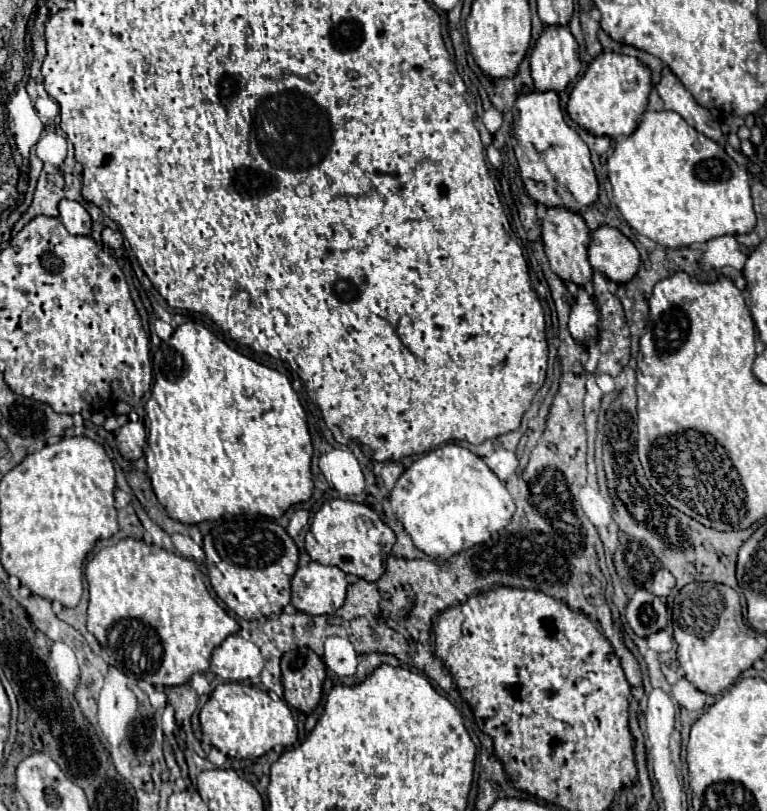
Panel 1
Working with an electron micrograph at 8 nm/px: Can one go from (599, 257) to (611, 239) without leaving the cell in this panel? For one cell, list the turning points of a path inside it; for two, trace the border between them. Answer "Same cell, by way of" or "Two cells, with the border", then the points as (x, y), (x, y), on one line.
Same cell, by way of (596, 255)

